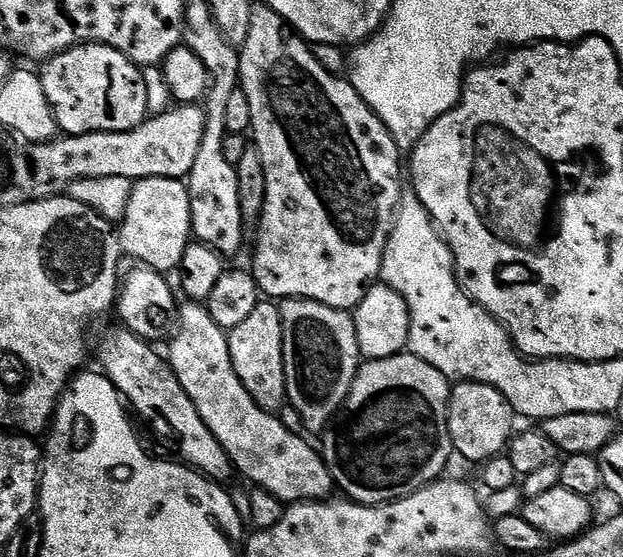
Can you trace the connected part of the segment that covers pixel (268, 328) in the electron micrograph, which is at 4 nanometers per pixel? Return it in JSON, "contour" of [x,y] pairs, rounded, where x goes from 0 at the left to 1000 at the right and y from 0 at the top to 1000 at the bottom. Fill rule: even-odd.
{"contour":[[[416,544],[385,580],[385,587],[368,592],[363,607],[364,628],[369,632],[369,650],[390,698],[401,707],[409,722],[433,720],[448,711],[453,679],[453,578],[448,557],[433,544]]]}

